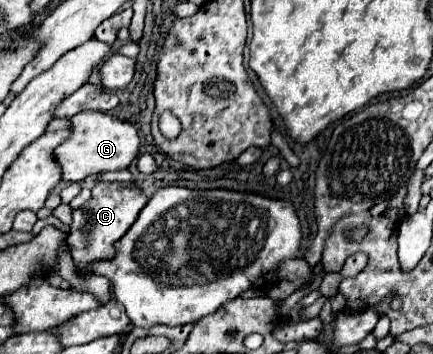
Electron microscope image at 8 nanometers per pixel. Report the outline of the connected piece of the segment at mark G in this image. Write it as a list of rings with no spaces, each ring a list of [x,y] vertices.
[[[83,111],[71,119],[73,135],[57,147],[57,161],[63,169],[65,181],[81,181],[87,175],[97,175],[101,171],[127,169],[139,157],[139,133],[129,121],[121,121],[111,113]]]

